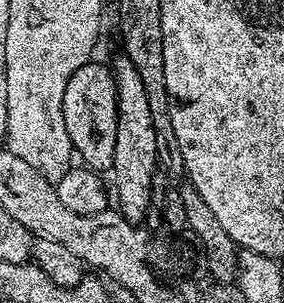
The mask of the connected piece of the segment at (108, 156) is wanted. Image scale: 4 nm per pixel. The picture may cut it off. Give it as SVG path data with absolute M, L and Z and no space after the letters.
M89 60L86 65L79 67L75 75L67 83L67 91L63 91L63 123L67 127L67 135L73 144L73 152L79 158L80 164L86 169L109 171L113 168L115 159L115 127L117 126L117 92L112 68Z

